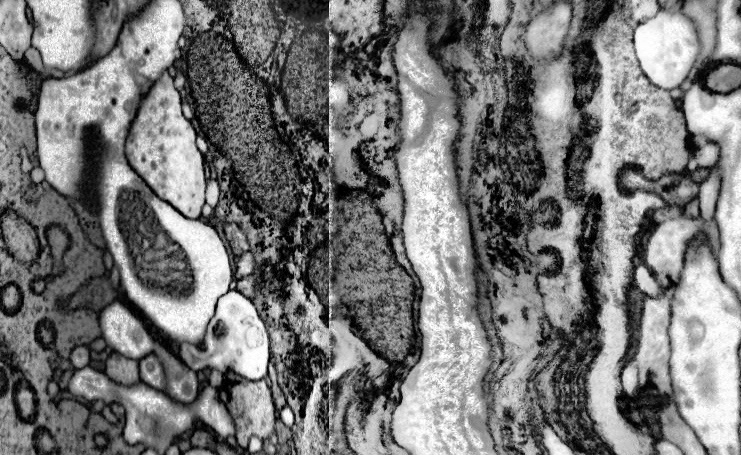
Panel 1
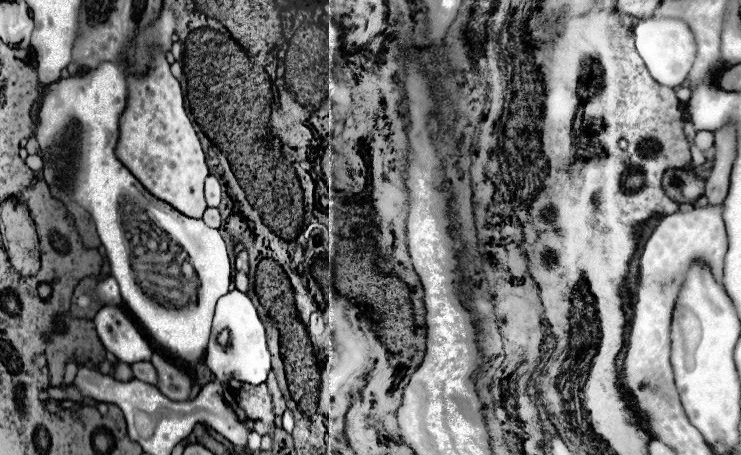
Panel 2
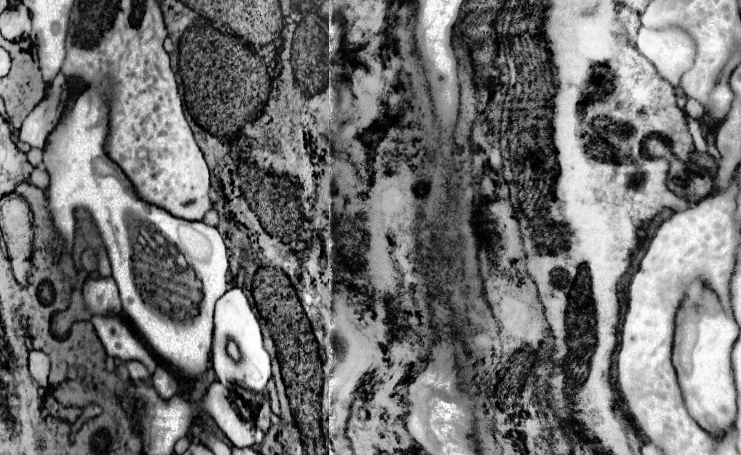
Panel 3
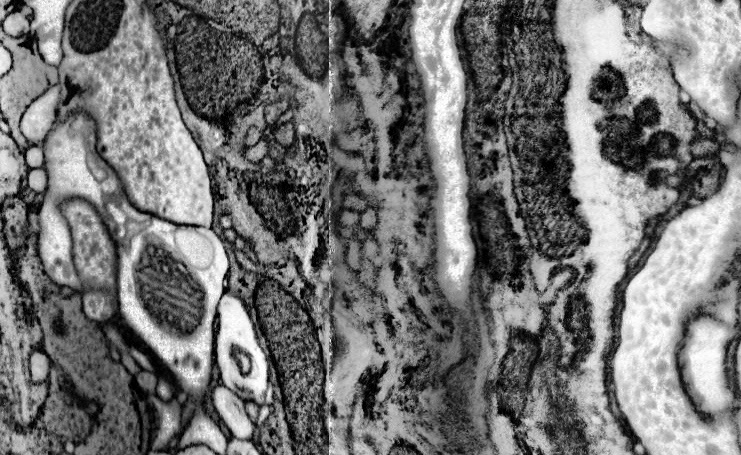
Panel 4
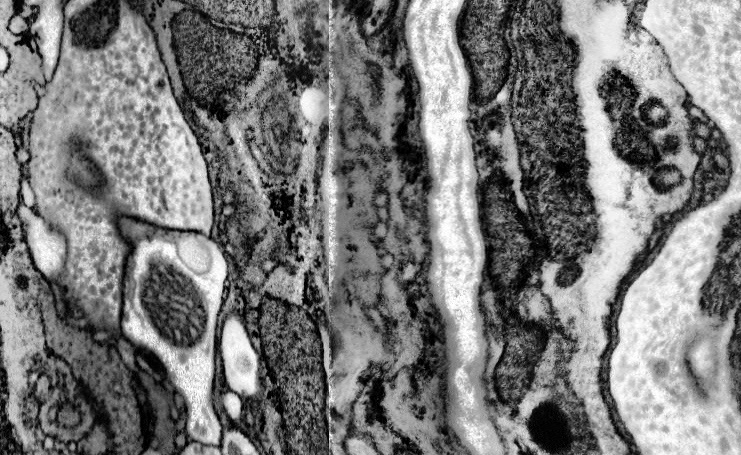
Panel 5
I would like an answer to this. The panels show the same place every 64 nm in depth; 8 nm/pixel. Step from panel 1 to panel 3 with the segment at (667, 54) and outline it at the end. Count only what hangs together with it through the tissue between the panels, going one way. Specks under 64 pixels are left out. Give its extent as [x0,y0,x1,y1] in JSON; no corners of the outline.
[636,26,696,86]

